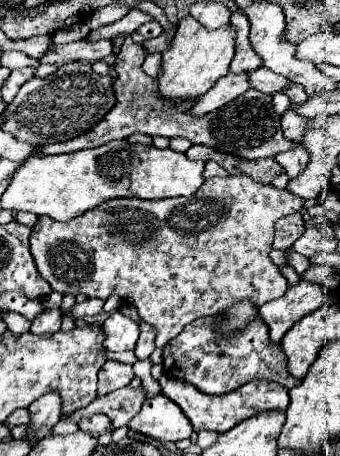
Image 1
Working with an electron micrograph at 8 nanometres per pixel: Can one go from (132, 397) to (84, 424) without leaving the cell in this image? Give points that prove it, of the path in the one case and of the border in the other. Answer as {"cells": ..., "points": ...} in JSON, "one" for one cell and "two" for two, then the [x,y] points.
{"cells":"two","points":[[76,422],[78,421],[78,419],[84,417],[91,417],[98,413],[103,413],[106,414],[112,420],[114,430]]}

